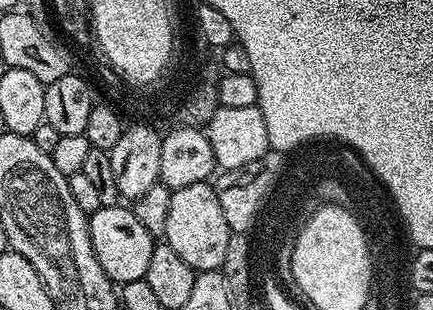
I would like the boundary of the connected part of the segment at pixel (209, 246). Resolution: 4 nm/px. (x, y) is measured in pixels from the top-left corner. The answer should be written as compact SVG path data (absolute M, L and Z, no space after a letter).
M195 182L195 186L172 189L171 207L167 212L167 226L163 240L171 246L171 250L175 250L175 254L179 254L179 258L183 258L183 262L187 262L187 266L191 266L196 273L218 271L221 265L230 259L229 239L231 233L227 226L227 218L223 218L223 206L219 206L217 189L212 183Z

